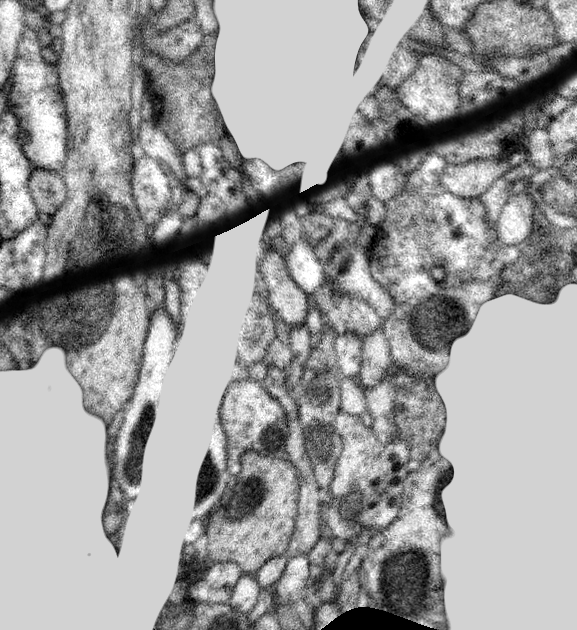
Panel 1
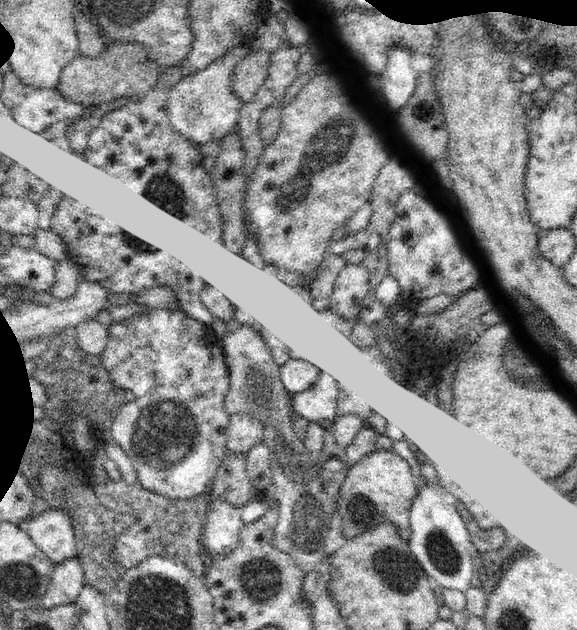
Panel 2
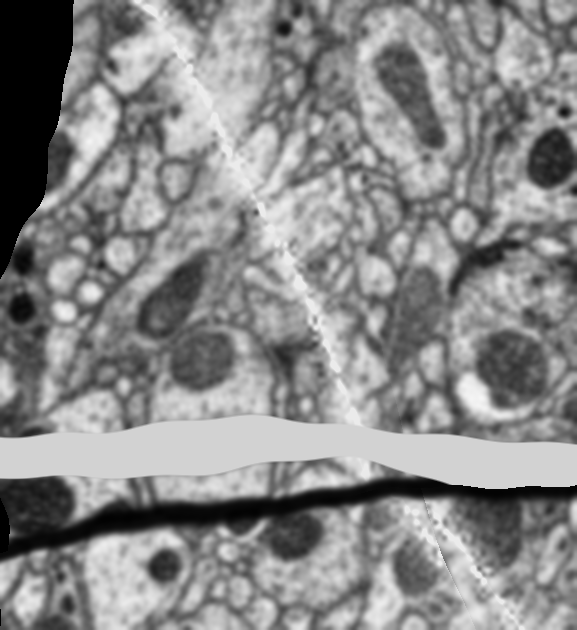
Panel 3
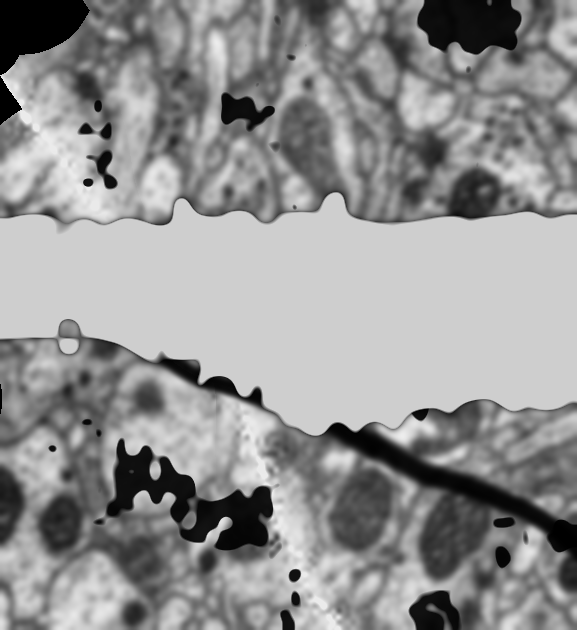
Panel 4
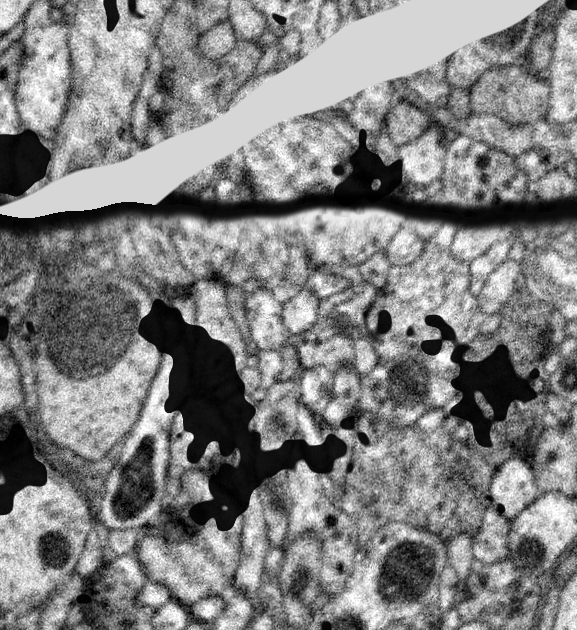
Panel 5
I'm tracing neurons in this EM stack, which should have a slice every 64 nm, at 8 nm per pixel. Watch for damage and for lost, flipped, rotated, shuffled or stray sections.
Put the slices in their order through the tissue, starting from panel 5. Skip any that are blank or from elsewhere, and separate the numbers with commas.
5, 1, 2, 3, 4

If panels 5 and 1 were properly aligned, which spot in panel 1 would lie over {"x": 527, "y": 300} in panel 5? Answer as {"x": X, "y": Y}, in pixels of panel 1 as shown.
{"x": 549, "y": 229}

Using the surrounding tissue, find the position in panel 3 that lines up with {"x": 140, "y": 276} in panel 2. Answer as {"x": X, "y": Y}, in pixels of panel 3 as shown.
{"x": 549, "y": 208}

